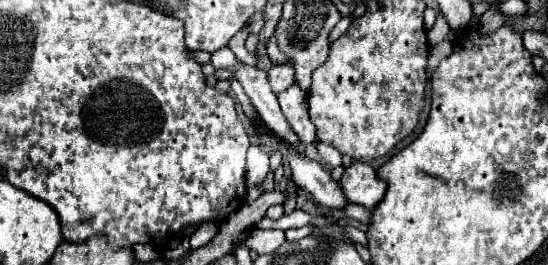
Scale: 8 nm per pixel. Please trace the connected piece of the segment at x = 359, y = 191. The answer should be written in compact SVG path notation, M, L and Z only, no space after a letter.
M354 162L350 168L344 170L340 188L348 202L372 210L384 196L386 182L376 176L376 170L368 162Z

